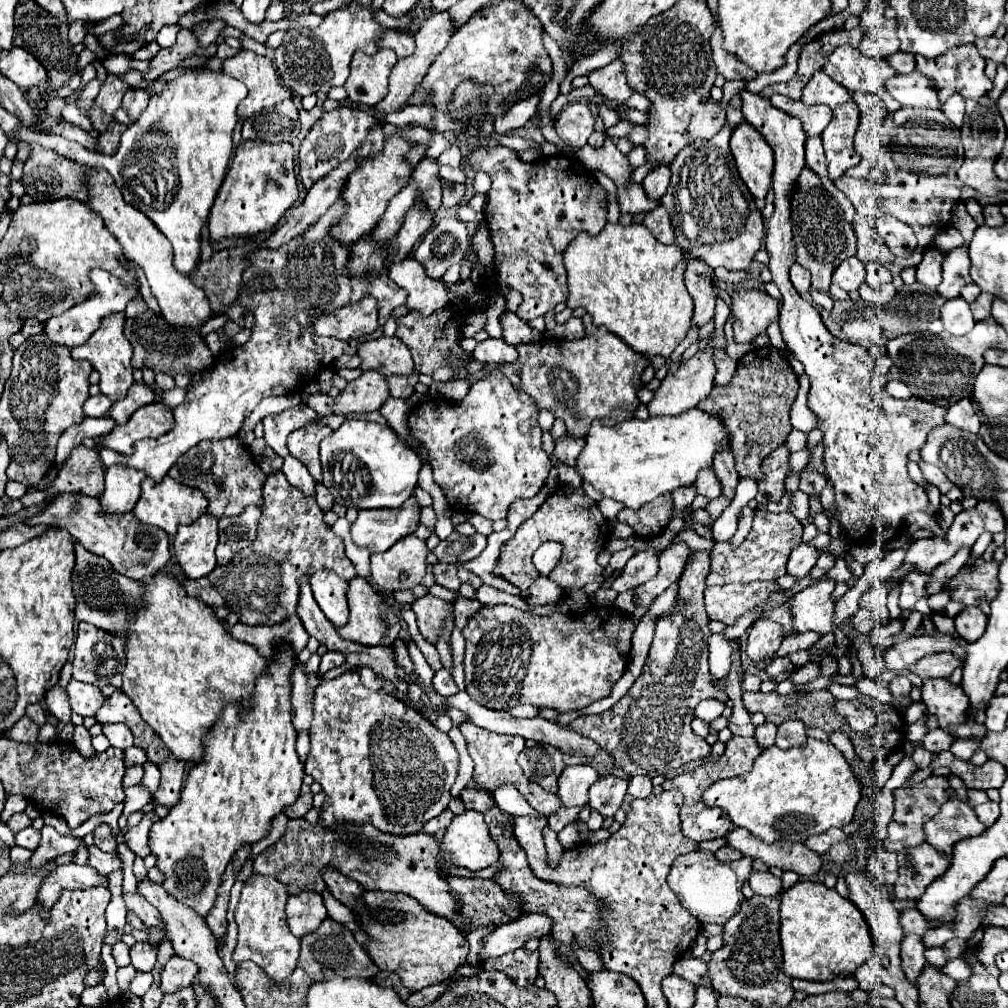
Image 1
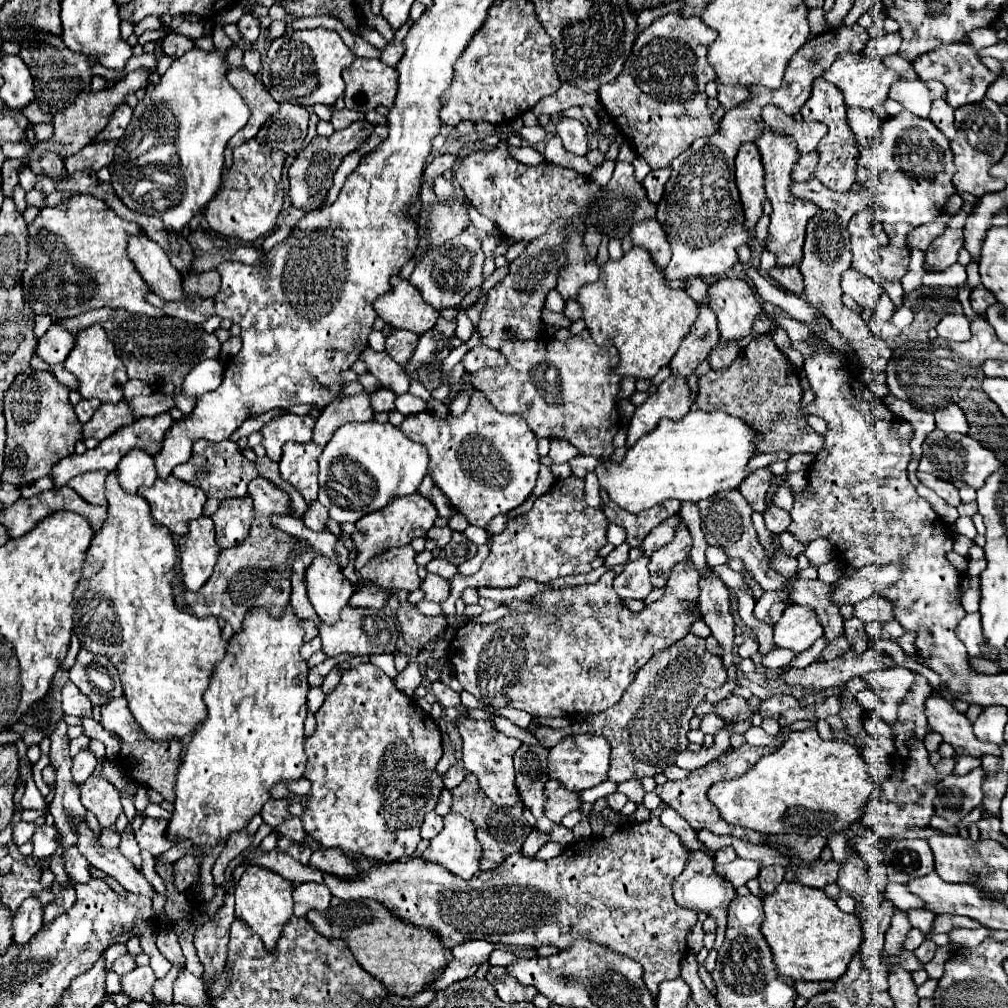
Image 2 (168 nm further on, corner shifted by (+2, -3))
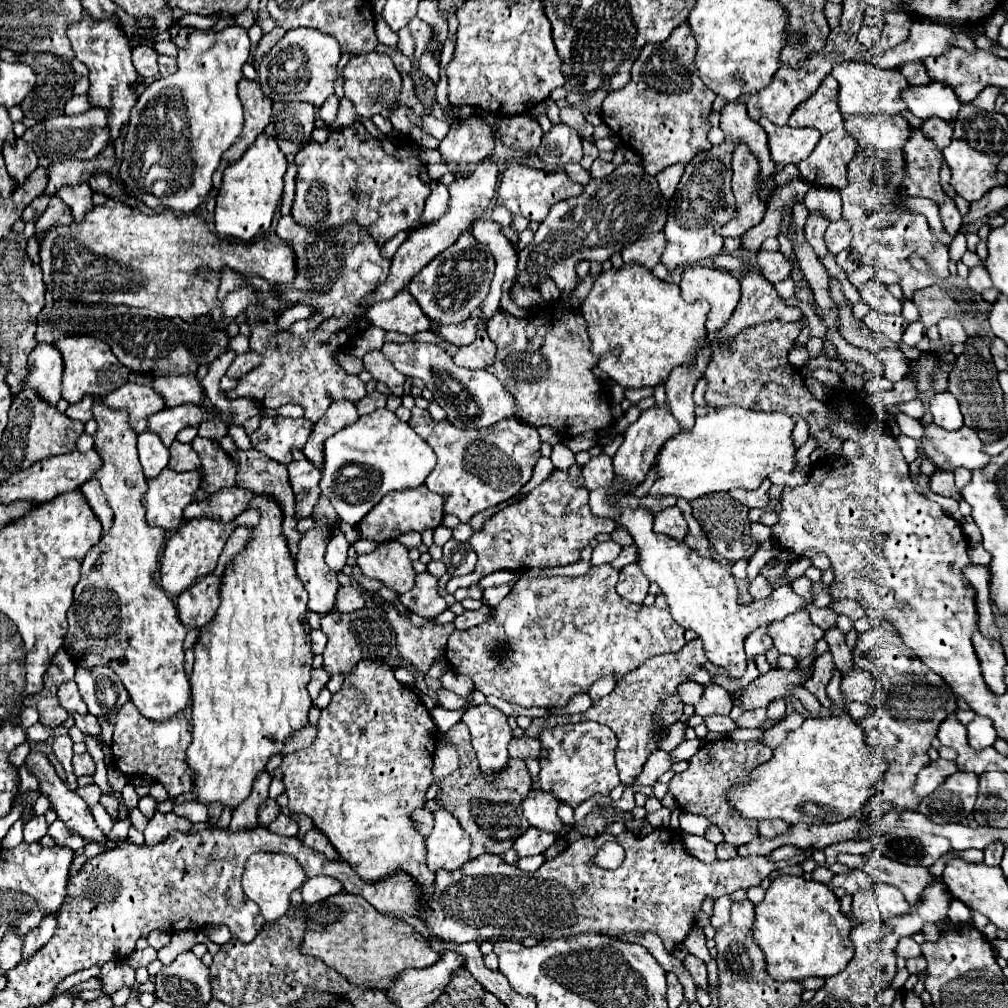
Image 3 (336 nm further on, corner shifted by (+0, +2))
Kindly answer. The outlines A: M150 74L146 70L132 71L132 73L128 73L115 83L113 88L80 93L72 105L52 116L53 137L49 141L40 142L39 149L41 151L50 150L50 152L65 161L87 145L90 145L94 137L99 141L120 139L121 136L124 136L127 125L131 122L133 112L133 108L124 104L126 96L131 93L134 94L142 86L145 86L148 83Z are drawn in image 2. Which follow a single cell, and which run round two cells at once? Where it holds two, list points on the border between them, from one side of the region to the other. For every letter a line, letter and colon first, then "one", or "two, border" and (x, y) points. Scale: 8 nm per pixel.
A: two, border (123, 104), (121, 103), (111, 113), (106, 124), (96, 137)

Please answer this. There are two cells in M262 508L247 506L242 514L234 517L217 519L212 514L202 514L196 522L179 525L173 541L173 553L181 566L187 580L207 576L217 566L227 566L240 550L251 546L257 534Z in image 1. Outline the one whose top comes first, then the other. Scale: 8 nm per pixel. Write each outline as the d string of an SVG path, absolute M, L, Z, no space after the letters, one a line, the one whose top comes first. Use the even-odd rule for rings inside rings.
M247 506L242 514L218 519L218 546L216 561L218 566L227 566L240 550L251 546L257 534L262 508Z
M202 514L196 522L179 525L174 534L173 553L187 580L207 576L217 567L218 519Z

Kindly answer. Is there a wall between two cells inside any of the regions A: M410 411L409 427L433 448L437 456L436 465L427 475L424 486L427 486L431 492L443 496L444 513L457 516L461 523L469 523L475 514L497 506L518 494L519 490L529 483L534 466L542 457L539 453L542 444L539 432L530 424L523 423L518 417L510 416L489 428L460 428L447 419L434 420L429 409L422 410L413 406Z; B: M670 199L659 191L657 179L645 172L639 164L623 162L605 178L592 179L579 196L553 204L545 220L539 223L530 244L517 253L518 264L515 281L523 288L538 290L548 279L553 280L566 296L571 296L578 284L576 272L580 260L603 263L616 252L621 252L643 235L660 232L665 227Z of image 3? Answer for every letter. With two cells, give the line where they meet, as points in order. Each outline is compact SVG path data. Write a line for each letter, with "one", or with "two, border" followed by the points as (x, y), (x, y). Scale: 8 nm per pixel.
A: one
B: one

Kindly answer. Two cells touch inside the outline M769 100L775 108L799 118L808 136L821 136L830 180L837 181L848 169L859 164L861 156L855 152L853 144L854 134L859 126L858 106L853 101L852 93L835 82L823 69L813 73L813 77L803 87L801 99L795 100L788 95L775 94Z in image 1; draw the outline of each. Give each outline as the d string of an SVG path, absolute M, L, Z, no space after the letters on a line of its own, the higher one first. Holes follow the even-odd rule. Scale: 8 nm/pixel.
M823 69L813 73L813 77L803 87L801 100L804 104L824 104L831 108L831 122L820 136L825 149L828 177L832 181L837 181L848 169L857 166L861 160L861 156L855 152L853 144L854 134L859 126L860 112L858 106L853 101L852 93L835 82Z
M775 94L769 100L771 105L790 116L799 118L802 128L808 136L820 135L832 119L832 111L824 104L804 104L788 95Z

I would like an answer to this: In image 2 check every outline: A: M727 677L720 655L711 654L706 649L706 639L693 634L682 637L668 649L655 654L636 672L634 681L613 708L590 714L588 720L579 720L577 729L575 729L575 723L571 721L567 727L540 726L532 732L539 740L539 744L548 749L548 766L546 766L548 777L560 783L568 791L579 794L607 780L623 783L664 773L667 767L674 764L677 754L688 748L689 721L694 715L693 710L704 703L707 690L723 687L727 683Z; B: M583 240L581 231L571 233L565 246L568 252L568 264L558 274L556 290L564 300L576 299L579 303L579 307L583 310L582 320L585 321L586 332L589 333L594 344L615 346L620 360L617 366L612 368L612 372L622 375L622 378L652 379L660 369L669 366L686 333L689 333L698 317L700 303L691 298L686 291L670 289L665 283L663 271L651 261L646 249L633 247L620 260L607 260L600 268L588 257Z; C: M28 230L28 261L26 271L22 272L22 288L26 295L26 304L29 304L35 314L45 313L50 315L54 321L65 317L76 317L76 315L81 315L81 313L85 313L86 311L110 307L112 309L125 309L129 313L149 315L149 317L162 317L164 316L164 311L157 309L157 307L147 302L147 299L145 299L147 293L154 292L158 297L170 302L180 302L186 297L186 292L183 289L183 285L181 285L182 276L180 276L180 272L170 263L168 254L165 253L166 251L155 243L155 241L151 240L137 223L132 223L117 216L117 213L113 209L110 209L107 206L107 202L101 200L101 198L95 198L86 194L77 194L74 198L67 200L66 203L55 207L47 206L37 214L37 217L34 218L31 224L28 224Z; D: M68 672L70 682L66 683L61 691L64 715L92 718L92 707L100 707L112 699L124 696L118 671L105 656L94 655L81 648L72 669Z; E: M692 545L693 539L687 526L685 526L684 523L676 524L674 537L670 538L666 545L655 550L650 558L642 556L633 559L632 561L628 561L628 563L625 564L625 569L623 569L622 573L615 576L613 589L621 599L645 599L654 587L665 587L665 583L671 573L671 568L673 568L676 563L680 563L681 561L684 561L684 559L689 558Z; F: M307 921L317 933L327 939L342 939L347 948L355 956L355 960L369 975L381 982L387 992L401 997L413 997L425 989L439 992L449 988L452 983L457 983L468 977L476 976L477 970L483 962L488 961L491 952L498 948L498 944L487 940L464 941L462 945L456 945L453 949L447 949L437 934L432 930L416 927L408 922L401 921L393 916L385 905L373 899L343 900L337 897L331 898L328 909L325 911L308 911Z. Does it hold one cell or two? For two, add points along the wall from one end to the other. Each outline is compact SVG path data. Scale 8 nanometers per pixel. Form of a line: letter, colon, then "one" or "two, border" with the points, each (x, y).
A: two, border (548, 750), (565, 735), (580, 732), (601, 734), (611, 748), (608, 779)
B: two, border (600, 268), (597, 278), (585, 284), (579, 290), (576, 298)
C: two, border (144, 234), (132, 235), (128, 239), (126, 253), (139, 275), (152, 291)
D: two, border (70, 682), (88, 698), (92, 706)
E: two, border (650, 558), (647, 568), (653, 588)
F: two, border (450, 950), (452, 958), (426, 988)

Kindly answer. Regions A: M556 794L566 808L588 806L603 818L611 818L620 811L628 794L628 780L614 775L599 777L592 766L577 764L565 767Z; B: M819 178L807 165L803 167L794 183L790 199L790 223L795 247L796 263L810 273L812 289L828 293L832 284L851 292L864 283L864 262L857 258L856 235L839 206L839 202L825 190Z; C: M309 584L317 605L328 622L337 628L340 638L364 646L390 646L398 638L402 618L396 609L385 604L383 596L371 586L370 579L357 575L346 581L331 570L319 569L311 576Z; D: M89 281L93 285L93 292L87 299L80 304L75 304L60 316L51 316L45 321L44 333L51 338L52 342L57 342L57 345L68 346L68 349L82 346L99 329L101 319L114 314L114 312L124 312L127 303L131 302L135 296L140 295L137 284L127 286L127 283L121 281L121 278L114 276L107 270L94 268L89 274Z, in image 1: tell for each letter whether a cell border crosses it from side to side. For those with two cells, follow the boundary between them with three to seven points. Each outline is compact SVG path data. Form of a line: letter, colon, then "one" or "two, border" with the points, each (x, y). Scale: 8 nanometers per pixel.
A: two, border (600, 777), (588, 788), (588, 805)
B: two, border (856, 255), (850, 255), (834, 269), (831, 275), (832, 283)
C: two, border (348, 581), (345, 595), (348, 610), (347, 621), (337, 628)
D: one

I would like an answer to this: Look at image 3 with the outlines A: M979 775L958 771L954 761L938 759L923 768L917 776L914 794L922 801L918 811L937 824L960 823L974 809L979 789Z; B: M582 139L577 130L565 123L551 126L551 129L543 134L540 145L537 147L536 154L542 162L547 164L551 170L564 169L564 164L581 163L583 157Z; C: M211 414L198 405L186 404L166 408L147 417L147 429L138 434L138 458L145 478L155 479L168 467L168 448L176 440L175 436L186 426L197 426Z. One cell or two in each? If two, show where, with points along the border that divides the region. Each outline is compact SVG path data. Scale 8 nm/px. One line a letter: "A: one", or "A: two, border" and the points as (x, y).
A: two, border (957, 770), (940, 784), (922, 799)
B: one
C: two, border (146, 431), (151, 431), (167, 449)

